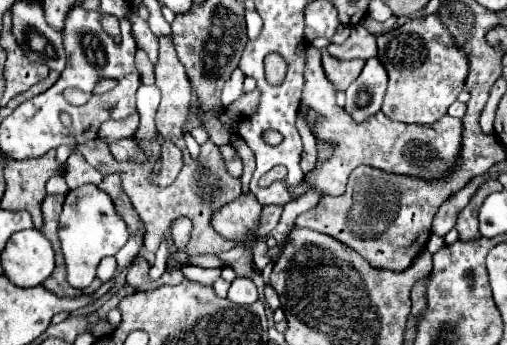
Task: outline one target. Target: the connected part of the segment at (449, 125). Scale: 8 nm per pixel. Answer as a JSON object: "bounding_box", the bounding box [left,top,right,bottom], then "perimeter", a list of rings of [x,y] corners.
{"bounding_box":[306,104,462,196],"perimeter":[[[334,104],[322,110],[330,110],[330,114],[314,122],[312,134],[320,142],[332,144],[334,152],[316,170],[306,174],[308,188],[314,188],[320,196],[342,194],[350,172],[360,164],[382,168],[392,174],[420,176],[426,180],[444,178],[456,166],[456,158],[462,146],[462,122],[458,118],[446,114],[442,120],[430,126],[420,126],[420,124],[404,124],[404,122],[390,120],[382,112],[370,116],[366,122],[354,122],[342,108]]]}

